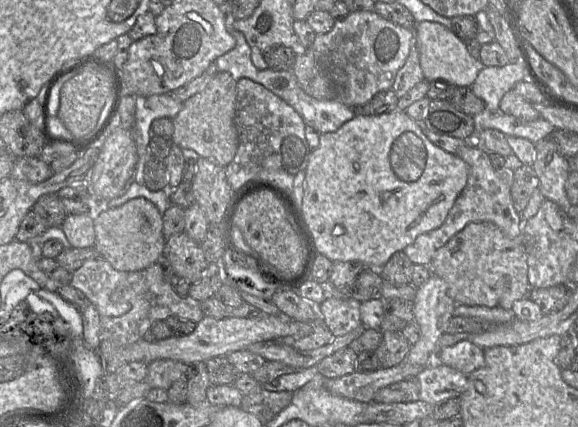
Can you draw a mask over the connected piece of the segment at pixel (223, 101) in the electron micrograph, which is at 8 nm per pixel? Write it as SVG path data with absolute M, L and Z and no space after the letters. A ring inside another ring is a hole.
M217 72L204 90L184 102L182 110L172 119L172 143L181 149L194 150L199 157L227 167L236 155L238 135L234 123L237 80L228 72Z

